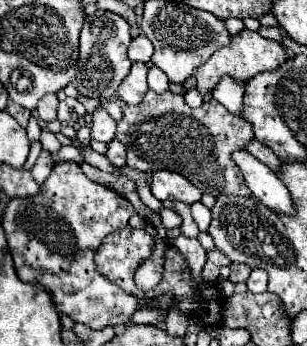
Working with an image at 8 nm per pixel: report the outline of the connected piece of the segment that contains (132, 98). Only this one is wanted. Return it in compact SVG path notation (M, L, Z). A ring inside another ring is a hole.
M132 63L132 69L128 73L128 77L120 83L118 87L118 97L128 103L128 105L138 105L146 91L148 91L148 83L146 83L146 65L144 63Z

